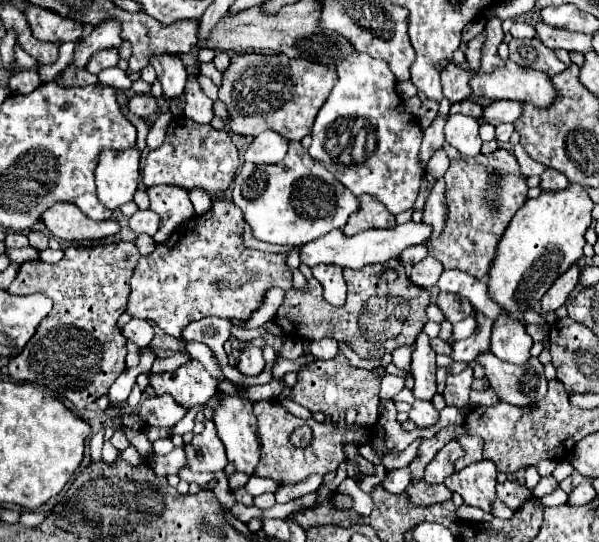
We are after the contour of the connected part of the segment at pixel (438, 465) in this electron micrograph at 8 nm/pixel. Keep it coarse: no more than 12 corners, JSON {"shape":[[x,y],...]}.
{"shape":[[458,440],[448,442],[426,466],[424,480],[438,484],[464,456]]}

